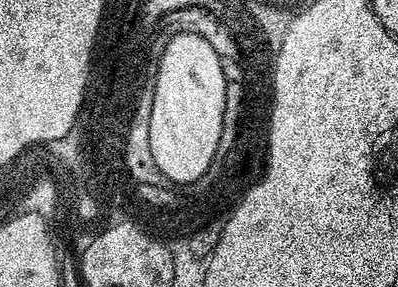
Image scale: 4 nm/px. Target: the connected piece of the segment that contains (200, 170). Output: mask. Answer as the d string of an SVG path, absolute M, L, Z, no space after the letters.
M190 34L176 35L159 59L159 73L153 94L153 108L149 118L148 144L156 150L156 158L174 182L193 182L195 176L204 175L221 141L223 119L225 118L226 82L222 67L217 63L209 42Z

